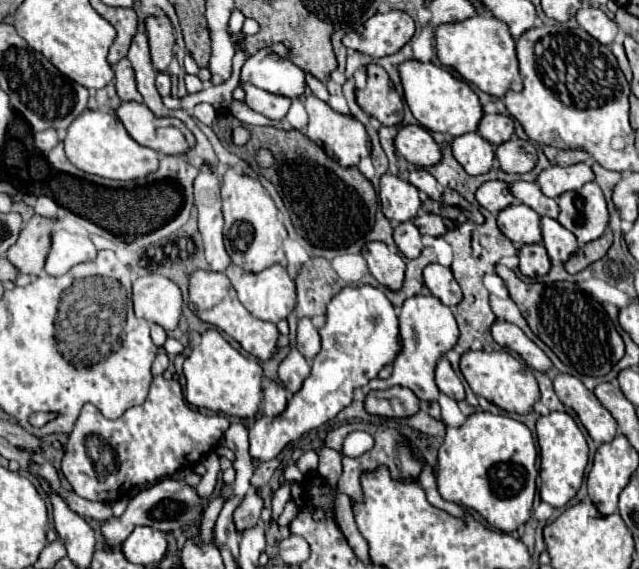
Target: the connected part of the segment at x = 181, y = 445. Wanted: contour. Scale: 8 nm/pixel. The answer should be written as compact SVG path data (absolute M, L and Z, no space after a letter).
M158 375L152 381L146 401L130 407L120 419L110 421L92 403L86 403L66 443L62 471L80 497L112 503L132 487L152 485L186 465L200 463L202 457L220 445L222 433L228 427L230 421L226 417L204 415L192 409L184 401L178 381L166 381Z

